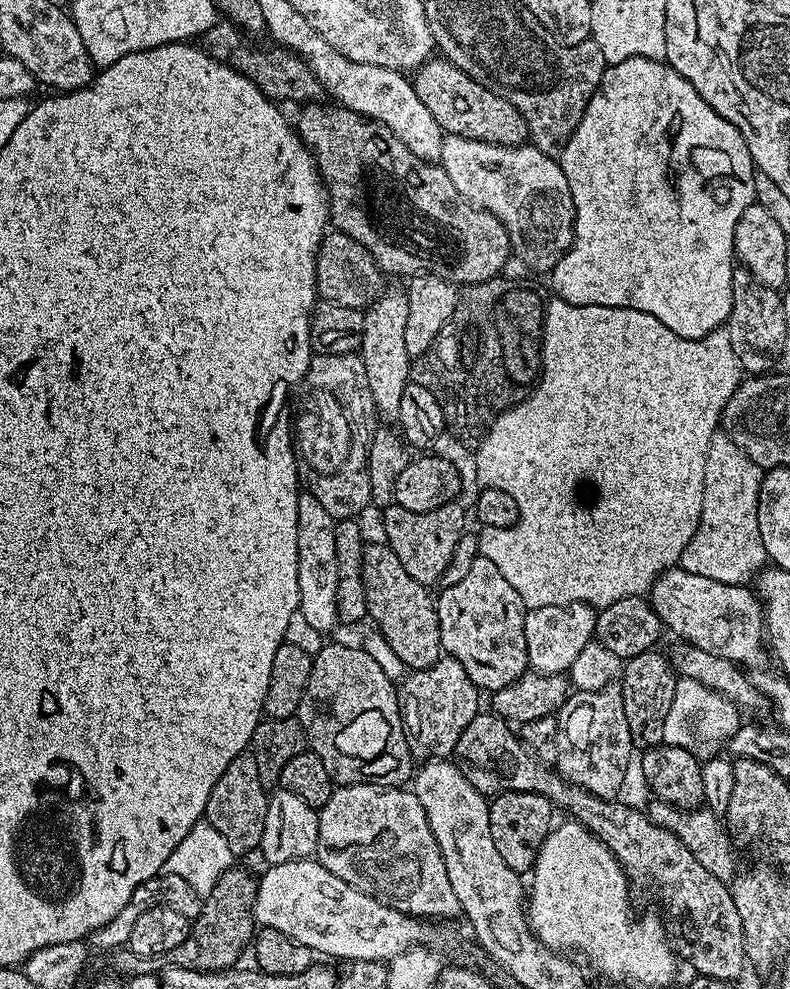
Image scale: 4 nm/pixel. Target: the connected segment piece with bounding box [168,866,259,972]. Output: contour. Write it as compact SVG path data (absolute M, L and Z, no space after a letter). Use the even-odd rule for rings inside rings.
M239 866L227 869L205 895L201 912L191 921L185 941L168 953L169 963L173 967L199 972L219 972L235 967L241 961L239 958L247 944L249 947L255 937L253 910L258 884L255 875Z

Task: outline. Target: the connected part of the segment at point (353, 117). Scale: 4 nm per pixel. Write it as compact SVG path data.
M312 102L300 112L300 139L316 159L316 168L328 193L330 224L335 231L354 238L356 244L366 246L375 258L381 273L411 278L421 274L440 276L457 286L480 284L497 279L513 255L506 226L494 214L477 208L450 182L450 174L439 163L418 158L384 124L359 116L343 106L319 108Z

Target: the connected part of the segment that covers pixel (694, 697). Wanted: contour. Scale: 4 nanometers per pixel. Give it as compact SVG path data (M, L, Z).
M680 676L674 686L674 698L670 710L666 713L666 726L662 726L664 743L670 746L682 746L682 750L693 752L697 758L712 756L719 748L727 745L728 739L740 729L741 709L736 703L724 697L723 692L710 690L694 678Z

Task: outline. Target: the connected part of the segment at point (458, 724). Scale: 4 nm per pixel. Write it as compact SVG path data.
M441 655L426 669L409 671L398 688L400 717L404 722L413 761L448 758L456 751L456 743L474 717L481 711L481 689L470 682L466 670L452 656Z

